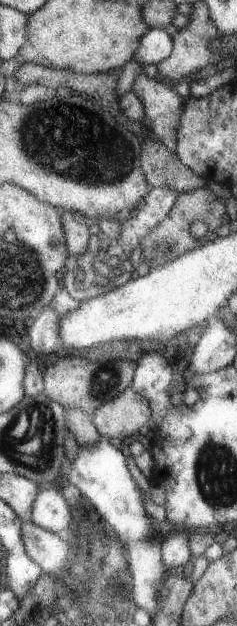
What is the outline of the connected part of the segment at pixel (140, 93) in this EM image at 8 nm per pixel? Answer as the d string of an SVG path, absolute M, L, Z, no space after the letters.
M141 71L134 77L130 90L146 107L151 120L148 129L151 137L161 141L167 151L175 152L175 128L185 97L177 95L170 87L171 84L149 78Z

